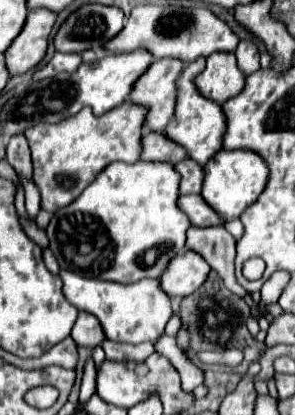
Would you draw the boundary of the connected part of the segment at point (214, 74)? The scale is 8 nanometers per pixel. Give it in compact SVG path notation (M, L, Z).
M216 53L206 59L206 69L196 77L196 87L206 99L222 105L244 89L244 79L234 53Z

